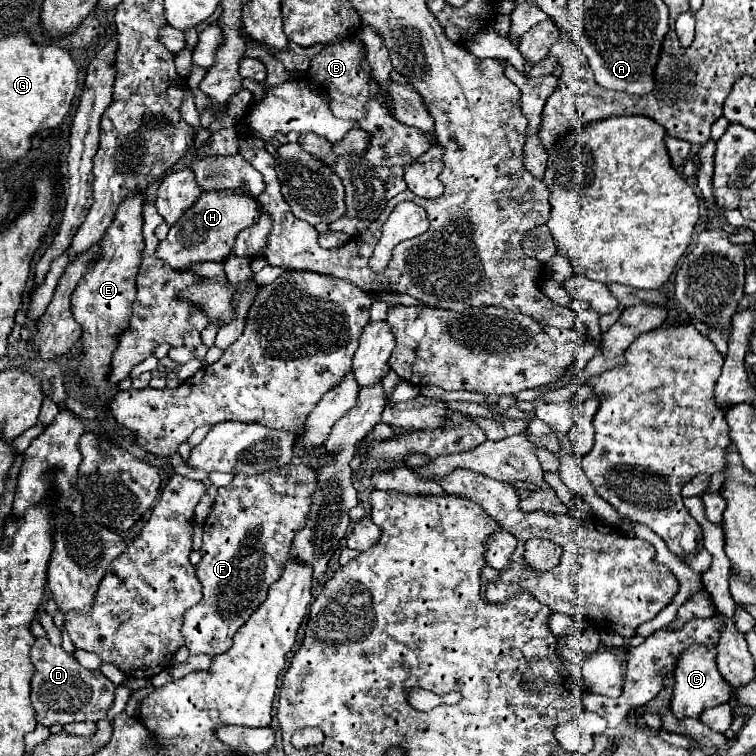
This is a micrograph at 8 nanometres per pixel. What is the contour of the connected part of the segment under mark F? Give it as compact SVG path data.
M302 462L260 476L236 474L230 486L218 488L214 508L204 524L204 556L196 566L196 576L204 586L202 600L186 612L182 626L190 654L218 656L230 648L234 632L266 600L270 584L282 574L292 538L306 526L316 488L316 470Z

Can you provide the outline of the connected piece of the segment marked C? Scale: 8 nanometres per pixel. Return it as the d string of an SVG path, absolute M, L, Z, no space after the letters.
M698 644L698 648L688 648L688 652L684 652L678 658L678 668L674 676L676 676L676 686L672 690L670 710L674 712L676 718L698 718L704 708L728 702L732 696L730 684L720 676L716 668L714 648L702 648L702 644Z

